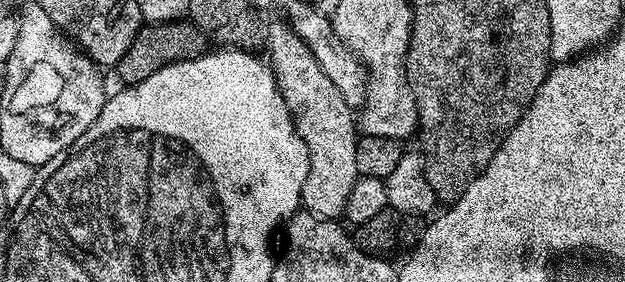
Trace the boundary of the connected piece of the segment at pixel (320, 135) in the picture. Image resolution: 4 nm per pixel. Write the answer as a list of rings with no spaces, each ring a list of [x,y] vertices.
[[[281,24],[267,31],[267,46],[267,57],[276,76],[276,86],[308,149],[306,184],[300,193],[303,209],[319,218],[339,219],[350,200],[350,192],[354,192],[356,179],[361,177],[356,147],[357,115],[353,107],[342,100],[342,92],[334,88],[330,76],[322,72],[318,60],[314,60],[311,52],[287,25]]]

